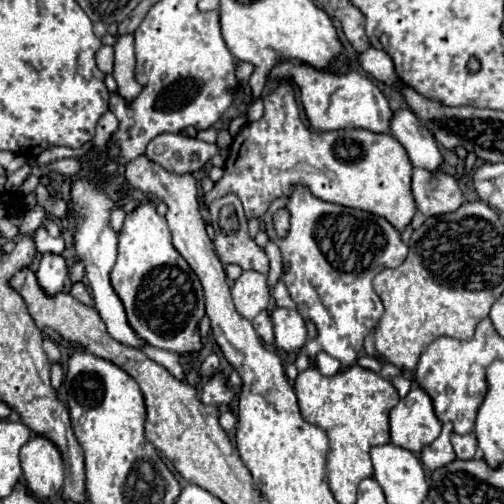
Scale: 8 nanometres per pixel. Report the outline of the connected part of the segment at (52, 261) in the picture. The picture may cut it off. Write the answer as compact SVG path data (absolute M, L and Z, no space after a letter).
M45 254L39 264L39 270L37 270L37 282L39 282L41 290L47 296L55 296L55 294L63 292L65 278L67 278L65 260L55 254Z

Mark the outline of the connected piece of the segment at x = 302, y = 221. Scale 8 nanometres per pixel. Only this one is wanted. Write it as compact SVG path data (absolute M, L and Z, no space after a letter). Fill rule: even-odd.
M295 186L289 198L277 198L263 214L263 222L269 240L281 248L283 264L287 266L283 282L293 302L297 304L297 312L309 318L317 330L315 338L309 338L309 342L305 344L305 354L311 360L315 360L319 352L325 352L341 362L341 370L349 368L351 364L355 364L357 356L361 354L365 336L377 326L379 318L383 316L383 304L381 298L375 294L371 280L385 268L397 268L407 256L407 244L401 240L401 234L385 218L363 210L353 210L339 204L323 202L315 198L305 186ZM279 208L287 208L291 212L291 230L287 238L277 238L273 228L271 218Z

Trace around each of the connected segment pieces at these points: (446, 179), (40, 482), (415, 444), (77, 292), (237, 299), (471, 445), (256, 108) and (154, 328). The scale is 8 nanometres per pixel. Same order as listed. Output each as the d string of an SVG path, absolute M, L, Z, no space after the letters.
M413 168L413 198L425 216L455 212L463 204L463 194L453 176Z
M33 436L21 448L21 468L35 498L49 500L59 494L63 486L63 460L57 446L45 436Z
M413 386L391 410L391 442L411 452L421 452L421 448L431 444L439 434L441 422L435 416L429 394Z
M81 282L73 284L73 288L71 288L71 296L73 296L73 298L77 298L77 300L79 300L81 304L85 304L85 306L93 306L93 298L89 296L87 288L85 288Z
M253 270L243 272L231 292L235 310L247 320L253 320L261 310L265 310L271 298L271 290L267 286L265 276Z
M453 434L451 444L459 460L471 460L477 454L477 438L473 434Z
M262 98L256 99L252 104L250 104L246 109L248 114L248 121L259 120L264 114L263 100Z
M145 202L127 214L119 230L119 256L111 270L111 286L123 302L133 332L149 346L179 356L203 348L199 336L199 322L205 316L201 282L173 248L167 220L157 214L153 202Z

